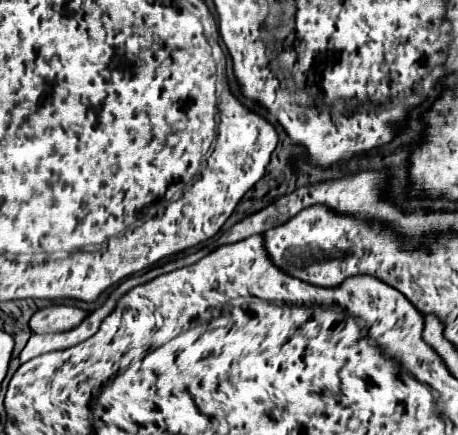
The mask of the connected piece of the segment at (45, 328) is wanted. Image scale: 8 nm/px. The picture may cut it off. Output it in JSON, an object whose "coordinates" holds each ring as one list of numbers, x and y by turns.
{"coordinates":[[51,305,39,309,31,321,29,327,33,333,63,333,75,329,81,319,87,313,77,309,77,307,67,307,67,305]]}

